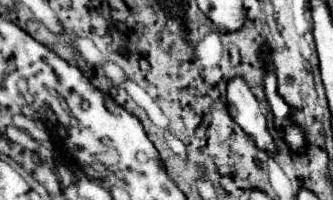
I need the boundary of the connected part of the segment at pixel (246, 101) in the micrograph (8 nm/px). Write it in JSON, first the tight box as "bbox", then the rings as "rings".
{"bbox":[227,79,277,153],"rings":[[[243,79],[229,81],[227,101],[233,121],[251,137],[257,149],[265,153],[277,153],[277,145],[273,143],[273,137],[267,133],[267,123],[261,113],[261,105],[253,97],[253,93],[249,91]]]}

